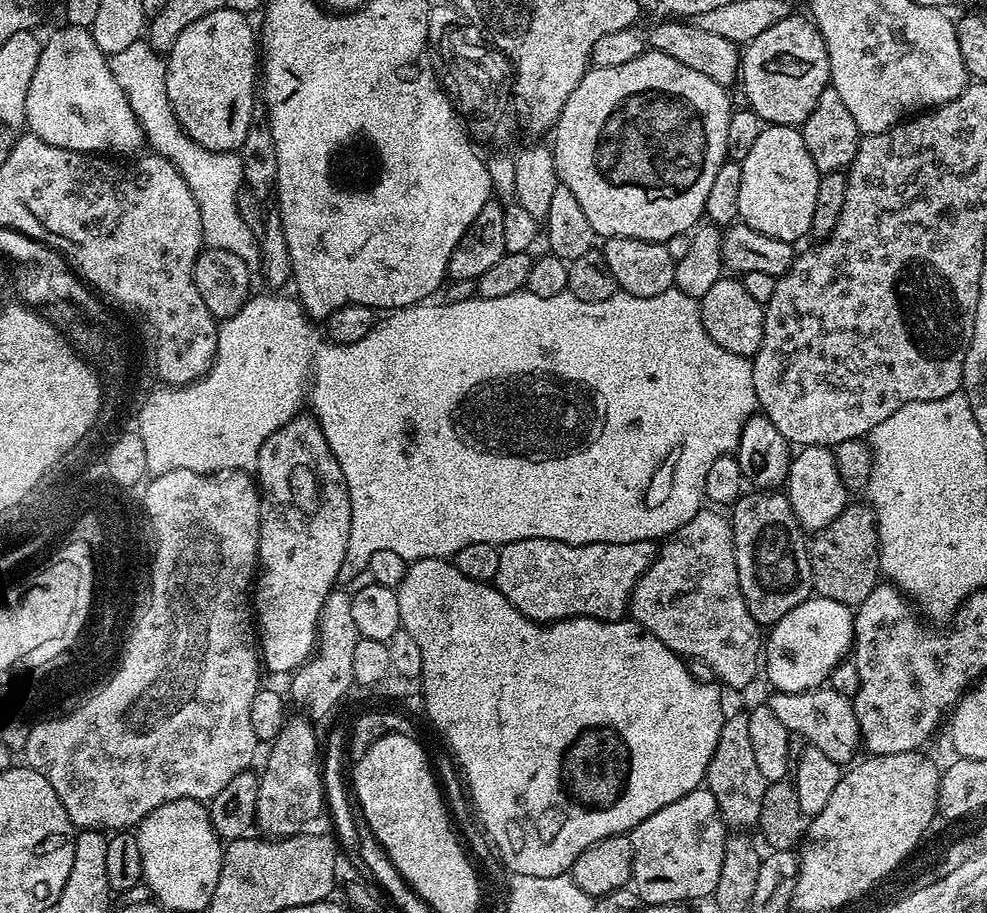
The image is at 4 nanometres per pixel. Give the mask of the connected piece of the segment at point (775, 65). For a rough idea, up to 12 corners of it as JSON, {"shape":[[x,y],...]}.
{"shape":[[788,15],[743,45],[765,125],[803,125],[829,87],[826,42]]}

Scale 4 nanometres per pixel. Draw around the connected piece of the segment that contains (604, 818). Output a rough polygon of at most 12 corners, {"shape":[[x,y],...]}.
{"shape":[[396,597],[509,873],[705,783],[721,689],[631,618]]}

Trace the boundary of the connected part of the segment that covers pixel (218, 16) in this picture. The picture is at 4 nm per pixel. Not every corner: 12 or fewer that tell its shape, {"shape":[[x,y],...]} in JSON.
{"shape":[[245,13],[190,22],[166,53],[166,94],[211,152],[243,146],[258,97]]}

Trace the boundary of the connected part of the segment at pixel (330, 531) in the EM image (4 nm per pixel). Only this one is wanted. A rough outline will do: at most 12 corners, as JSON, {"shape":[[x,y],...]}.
{"shape":[[320,421],[260,447],[254,620],[265,669],[316,647],[350,542]]}

